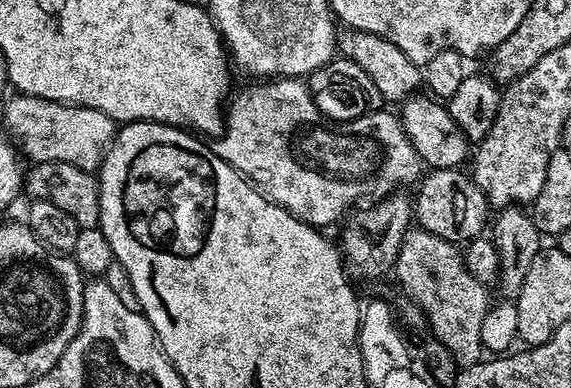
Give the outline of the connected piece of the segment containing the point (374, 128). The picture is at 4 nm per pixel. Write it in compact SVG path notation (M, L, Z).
M278 78L259 84L262 84L259 88L242 92L235 100L233 97L229 101L224 116L224 131L213 141L212 147L218 157L245 176L266 199L287 208L296 218L315 226L330 224L333 220L338 222L347 210L362 202L357 200L365 196L381 198L391 195L397 184L413 185L419 179L424 165L395 113L393 116L389 110L367 112L355 120L333 124L301 79Z

